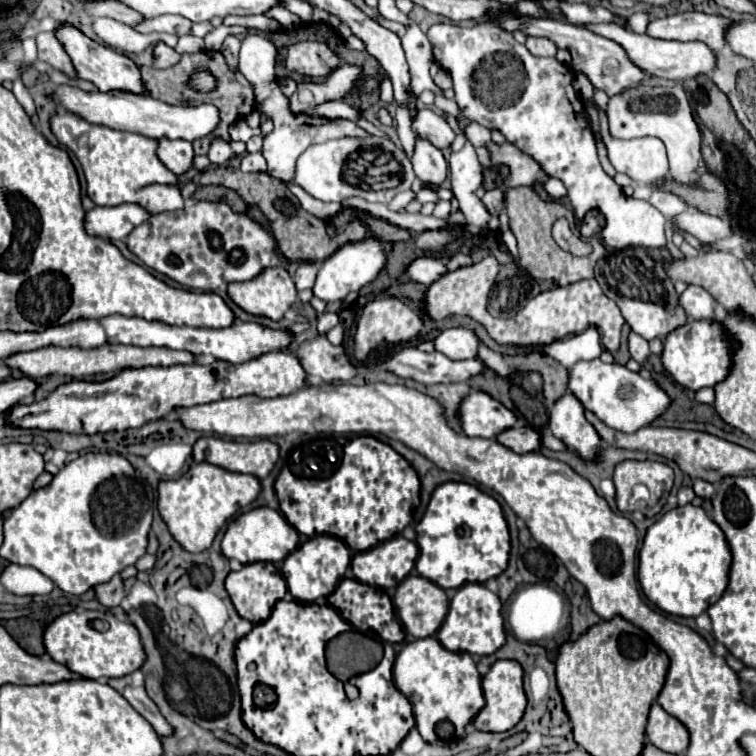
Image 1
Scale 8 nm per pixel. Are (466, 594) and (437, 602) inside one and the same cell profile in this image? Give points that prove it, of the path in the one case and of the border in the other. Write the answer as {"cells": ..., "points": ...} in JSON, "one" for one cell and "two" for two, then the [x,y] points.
{"cells":"two","points":[[435,636],[435,633],[437,633],[437,629],[439,629],[441,623],[443,623],[443,619],[445,619],[445,615],[447,615],[450,600]]}

